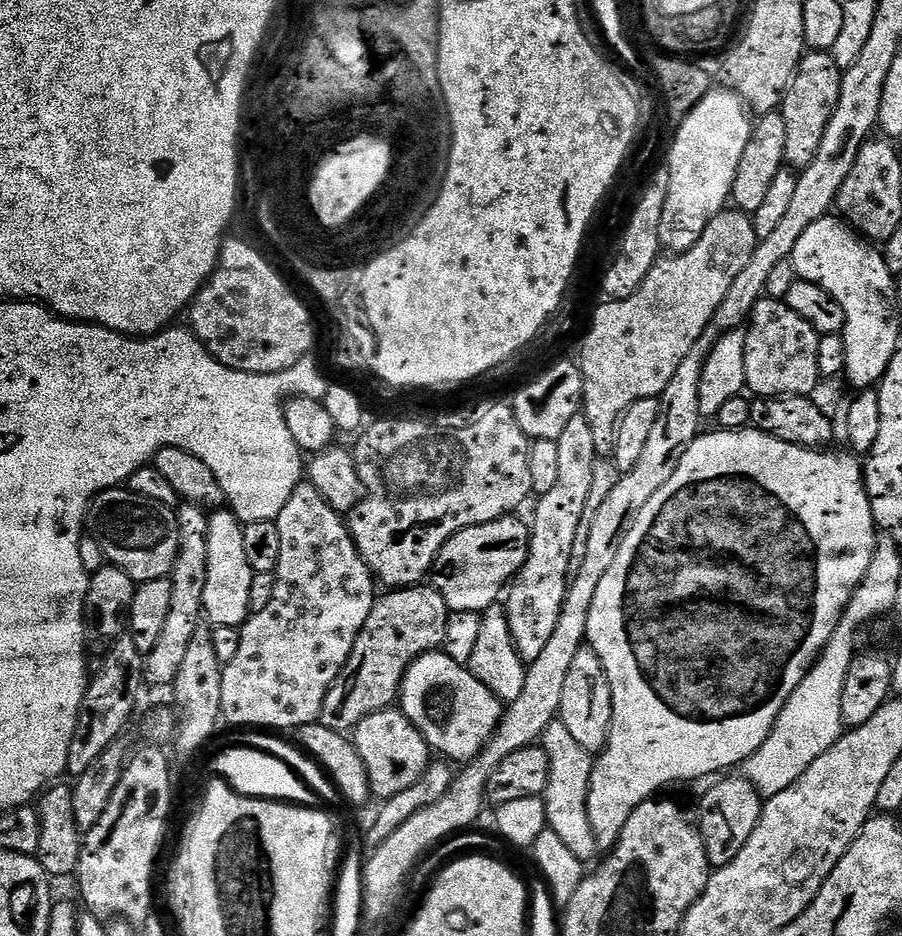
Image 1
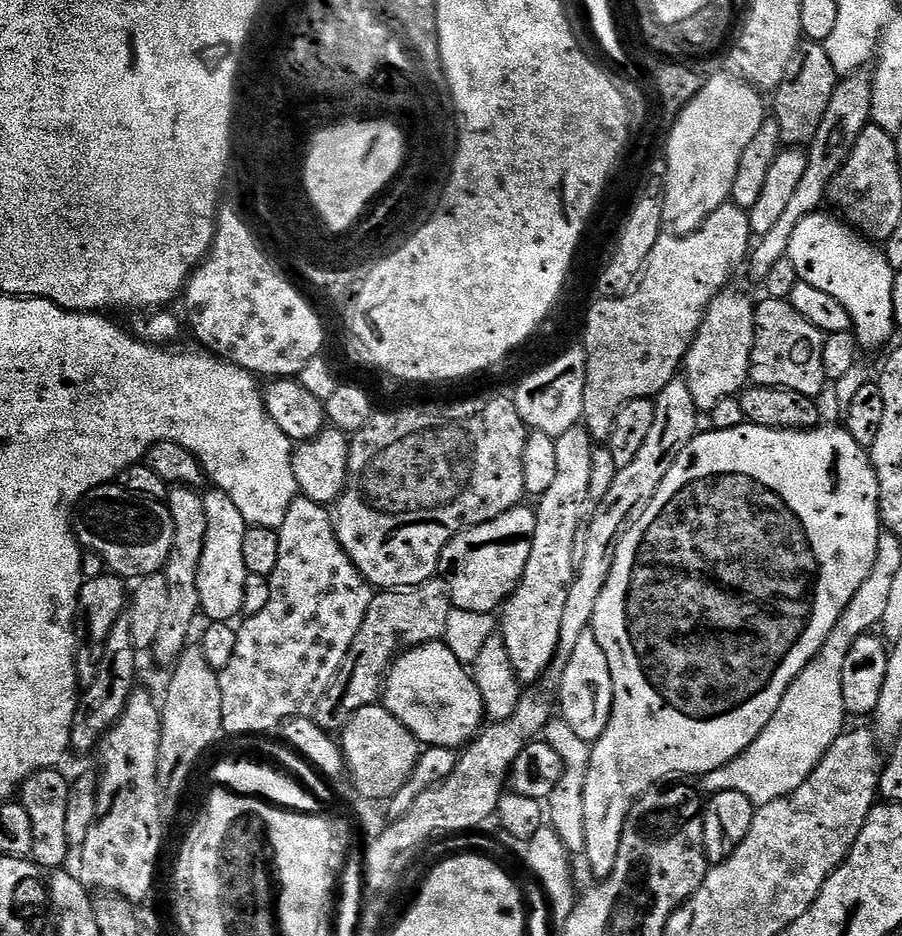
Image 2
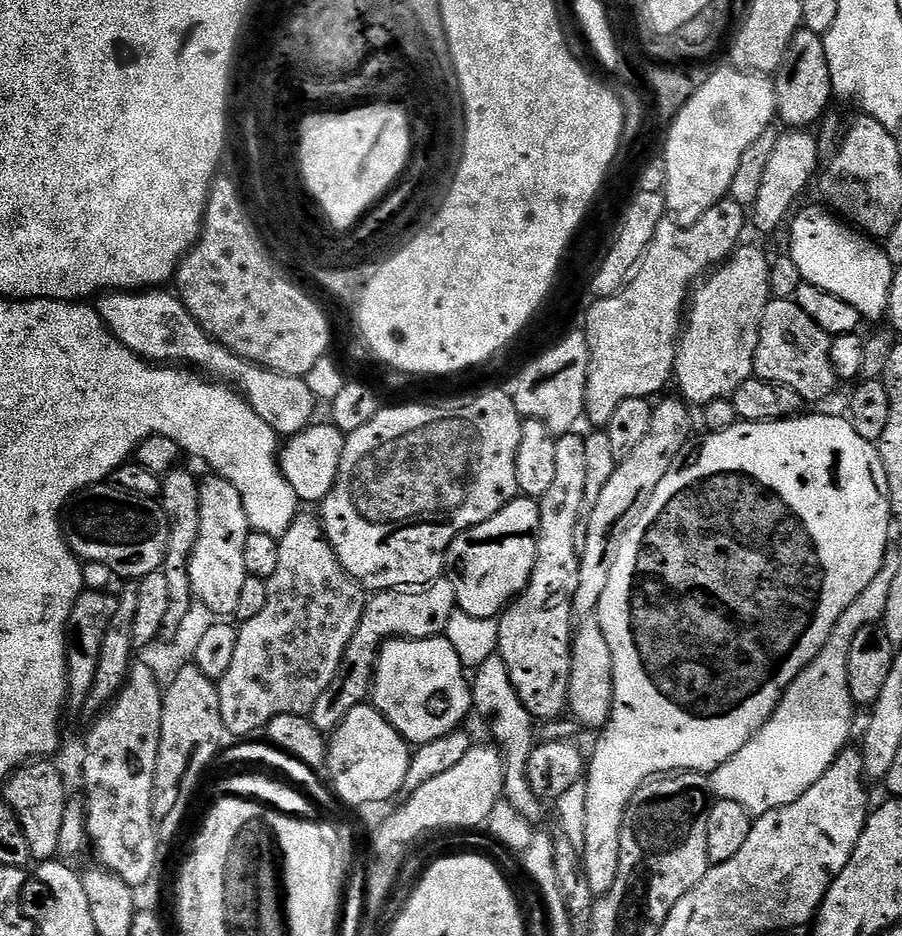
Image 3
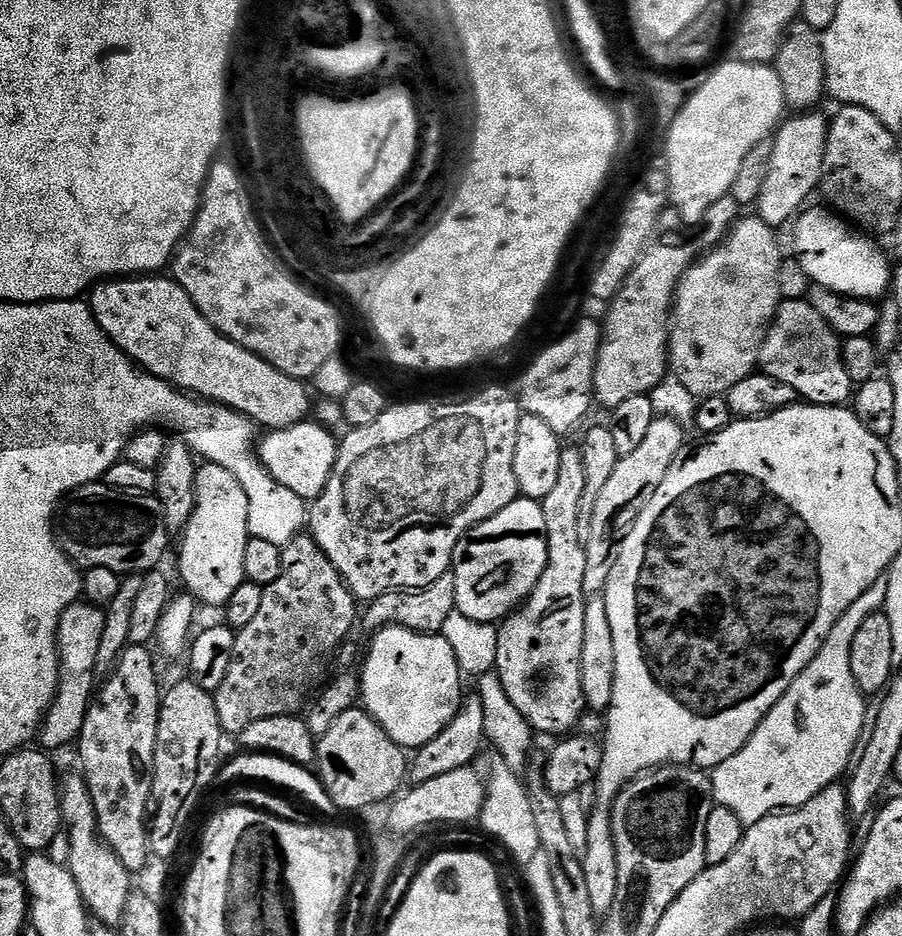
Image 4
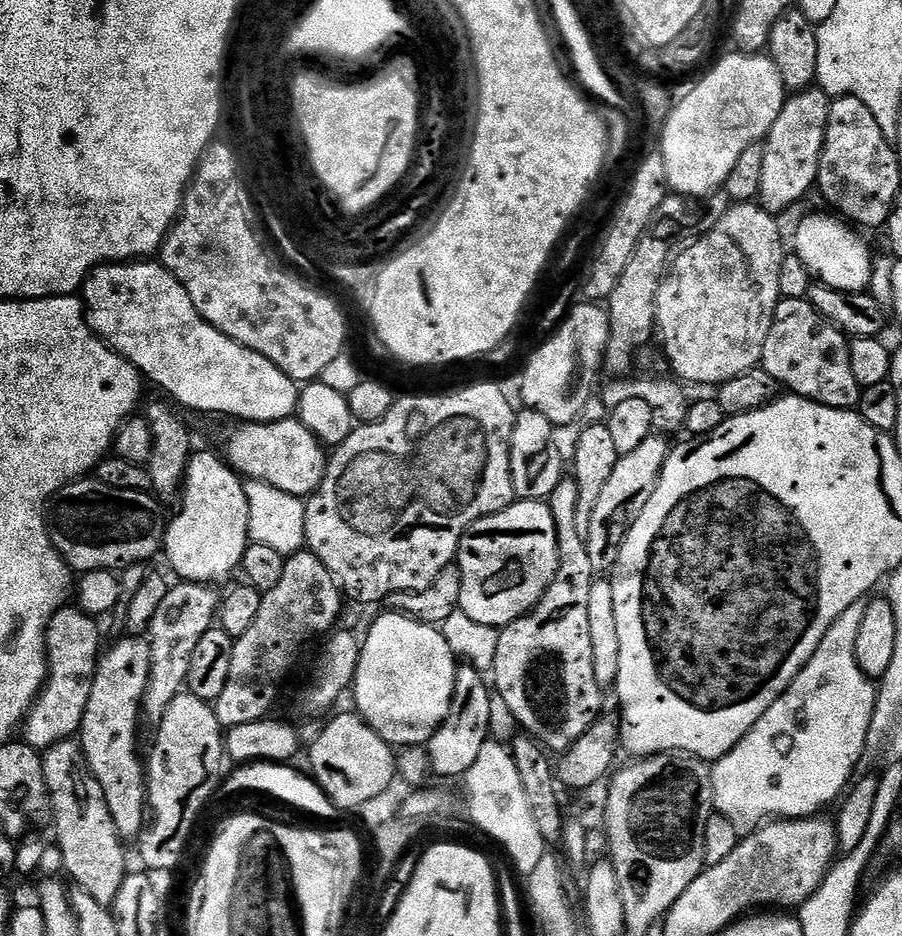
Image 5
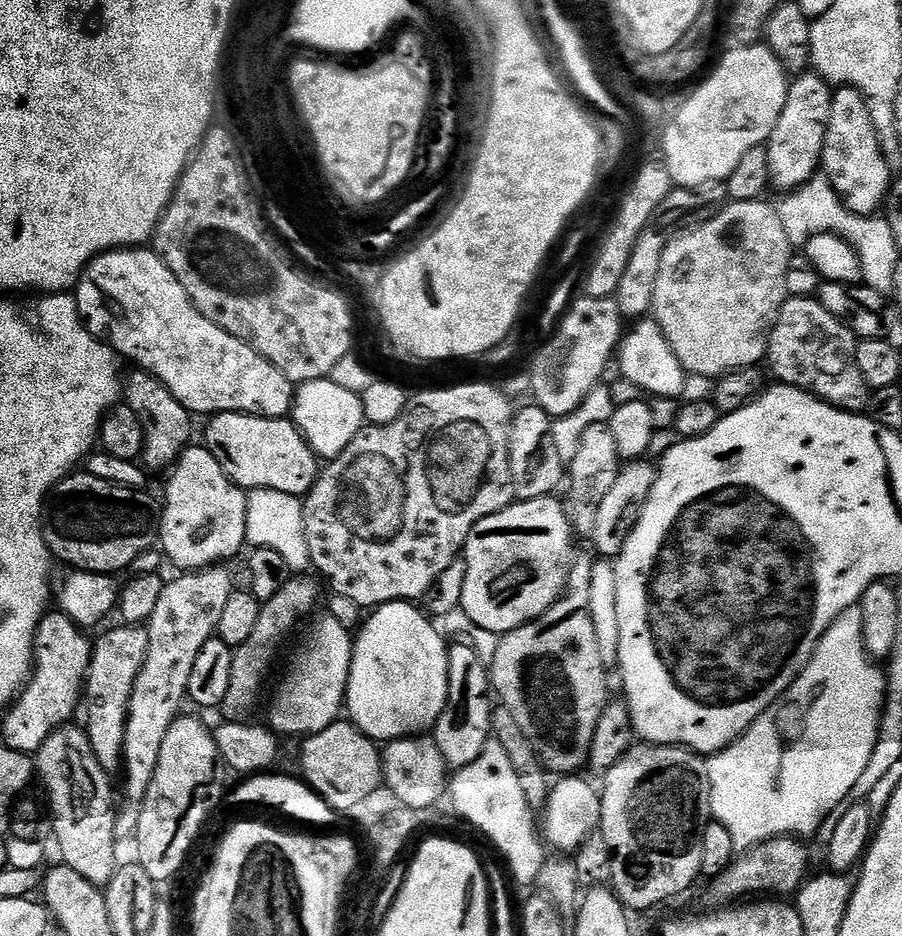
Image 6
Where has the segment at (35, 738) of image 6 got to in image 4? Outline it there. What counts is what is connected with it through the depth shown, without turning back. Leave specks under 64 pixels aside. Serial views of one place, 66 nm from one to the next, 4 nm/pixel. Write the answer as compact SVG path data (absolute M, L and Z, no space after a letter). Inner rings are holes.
M77 602L70 605L58 622L56 649L60 655L60 681L54 702L49 706L40 725L38 744L43 751L56 754L67 744L75 745L80 739L82 722L86 722L88 707L98 688L98 646L102 642L102 630L106 630L107 611L101 605Z

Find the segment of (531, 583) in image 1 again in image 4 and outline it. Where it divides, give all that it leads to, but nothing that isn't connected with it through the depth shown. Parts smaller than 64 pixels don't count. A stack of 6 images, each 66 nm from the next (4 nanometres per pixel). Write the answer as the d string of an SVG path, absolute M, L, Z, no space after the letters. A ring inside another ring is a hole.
M561 447L562 458L558 465L558 483L546 494L542 501L546 518L546 538L548 539L548 561L538 586L529 594L528 599L499 625L497 660L495 675L499 676L510 702L526 718L526 722L537 733L563 737L571 733L572 728L586 712L584 691L582 690L582 634L584 633L584 605L586 593L586 554L585 541L578 526L578 506L582 506L582 493L586 490L586 466L582 466L582 454L579 447Z

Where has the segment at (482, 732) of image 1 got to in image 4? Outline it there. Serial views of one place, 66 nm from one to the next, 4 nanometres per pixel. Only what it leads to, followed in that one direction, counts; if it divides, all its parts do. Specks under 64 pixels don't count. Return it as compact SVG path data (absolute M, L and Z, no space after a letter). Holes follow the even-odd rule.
M395 626L381 628L371 639L360 676L363 707L395 744L405 750L418 750L438 738L460 713L462 671L454 650L442 634L411 632Z

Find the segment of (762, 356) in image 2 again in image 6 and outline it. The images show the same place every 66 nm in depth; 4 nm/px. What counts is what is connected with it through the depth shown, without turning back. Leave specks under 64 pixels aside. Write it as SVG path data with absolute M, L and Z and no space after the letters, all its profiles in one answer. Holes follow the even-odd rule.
M793 296L784 301L782 310L778 314L775 326L768 339L768 355L766 364L772 367L772 372L779 383L789 384L791 388L800 388L825 400L843 412L863 413L868 407L870 389L866 378L862 378L862 370L858 370L856 346L858 338L846 327L826 306L820 304L819 299L806 296Z

